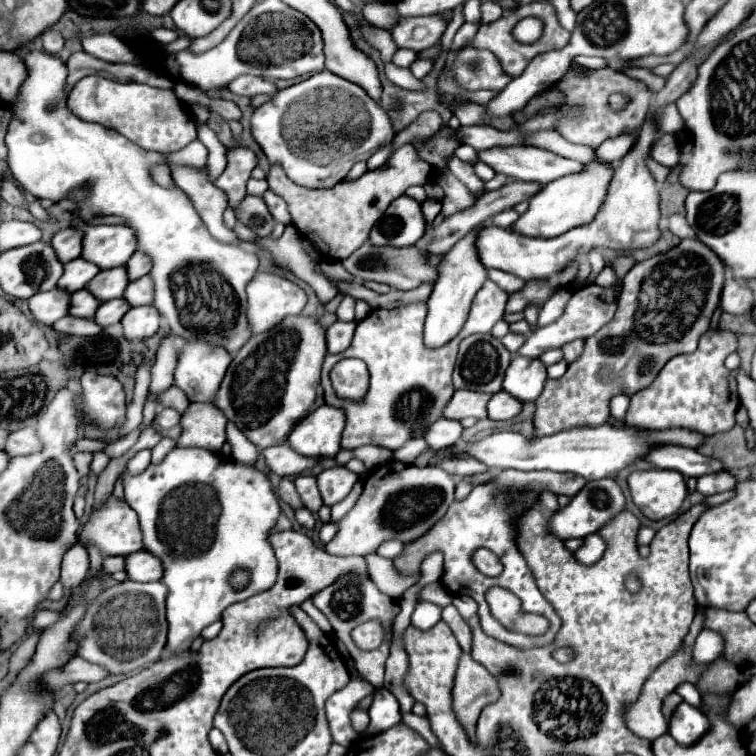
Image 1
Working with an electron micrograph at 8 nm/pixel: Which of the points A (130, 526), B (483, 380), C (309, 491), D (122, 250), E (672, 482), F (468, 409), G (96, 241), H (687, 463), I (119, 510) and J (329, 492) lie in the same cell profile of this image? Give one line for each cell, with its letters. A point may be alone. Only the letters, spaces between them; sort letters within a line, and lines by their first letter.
A I
B
C
D G
E
F
H
J

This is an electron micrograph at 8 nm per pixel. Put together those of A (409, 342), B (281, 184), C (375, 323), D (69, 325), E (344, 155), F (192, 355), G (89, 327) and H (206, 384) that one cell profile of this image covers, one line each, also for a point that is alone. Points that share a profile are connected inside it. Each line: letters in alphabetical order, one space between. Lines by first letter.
A C
B
D G
E
F H

